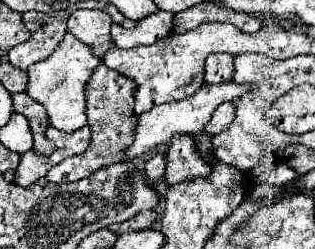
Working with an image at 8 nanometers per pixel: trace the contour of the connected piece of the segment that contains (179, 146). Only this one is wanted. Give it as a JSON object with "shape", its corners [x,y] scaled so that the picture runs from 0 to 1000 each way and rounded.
{"shape":[[[603,538],[540,554],[540,594],[527,610],[527,699],[521,699],[533,747],[590,731],[622,707],[660,707],[667,683],[673,675],[616,602],[616,562]]]}

